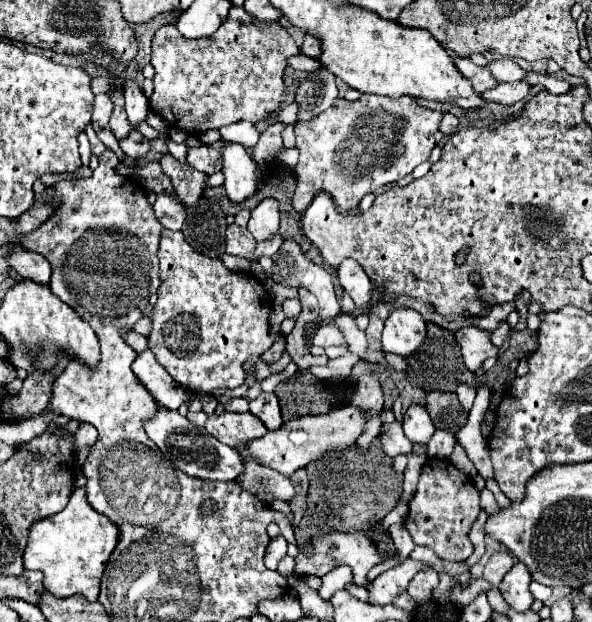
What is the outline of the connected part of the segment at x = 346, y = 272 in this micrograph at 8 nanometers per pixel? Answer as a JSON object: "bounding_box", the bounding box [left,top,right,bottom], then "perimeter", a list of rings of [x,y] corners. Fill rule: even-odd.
{"bounding_box":[338,259,374,313],"perimeter":[[[346,259],[338,269],[338,281],[344,287],[344,291],[352,297],[354,305],[360,309],[366,309],[366,313],[372,313],[374,309],[374,297],[372,297],[372,283],[364,269],[354,259]]]}

